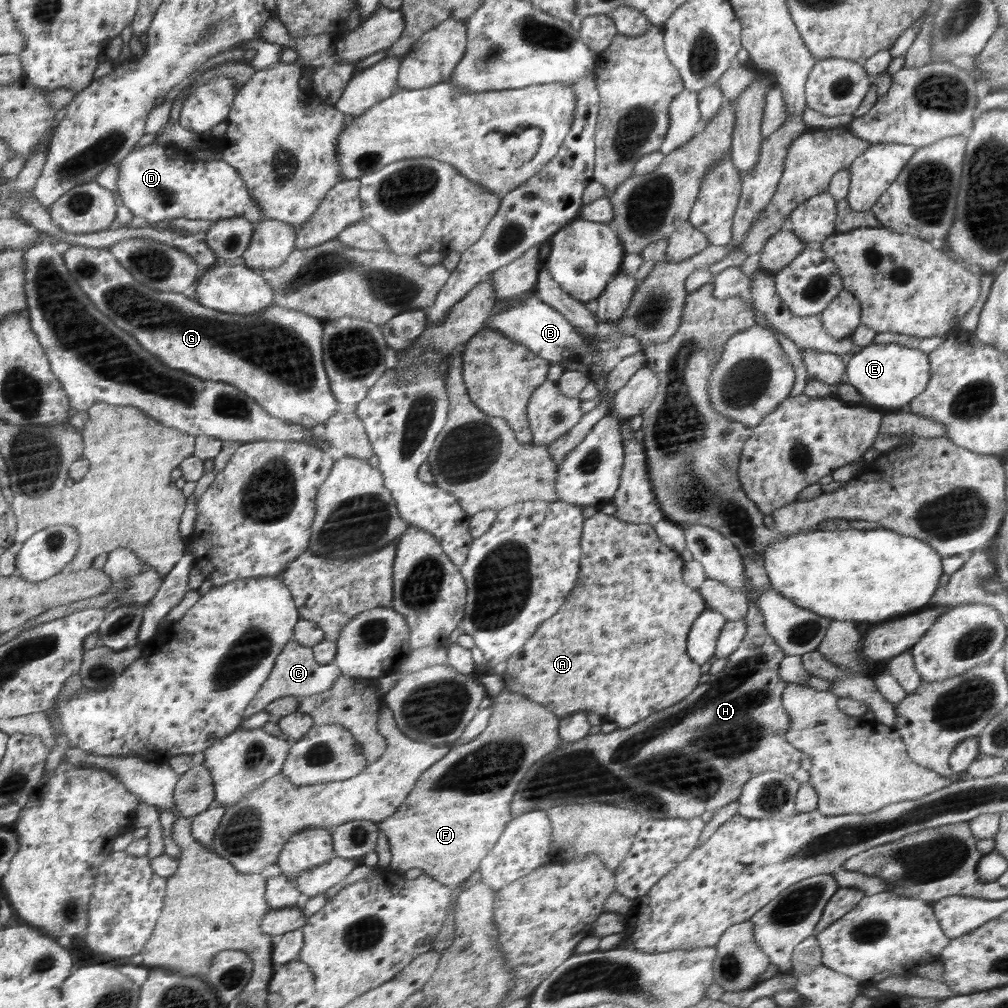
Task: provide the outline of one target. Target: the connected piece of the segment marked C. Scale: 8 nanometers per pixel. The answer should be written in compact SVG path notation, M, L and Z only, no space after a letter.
M291 640L284 646L284 650L278 655L277 664L270 671L260 690L254 695L253 700L244 710L246 721L269 708L275 701L284 697L305 697L312 694L324 692L333 688L334 682L342 676L341 667L333 660L328 664L322 664L313 657L311 646L302 646L301 643Z

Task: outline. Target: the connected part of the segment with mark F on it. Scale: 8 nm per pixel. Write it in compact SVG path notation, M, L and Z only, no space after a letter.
M505 687L493 699L493 710L486 728L474 740L460 746L454 745L454 748L446 754L446 758L442 762L438 762L438 766L430 766L428 772L422 776L422 782L418 782L418 786L414 785L414 794L410 794L410 798L406 797L406 806L402 806L402 810L398 810L398 814L394 813L394 818L388 817L378 823L380 832L387 836L390 845L391 861L388 870L394 870L403 874L410 868L419 868L423 871L422 874L438 879L438 882L445 883L446 886L454 888L460 886L471 874L480 869L481 861L488 856L490 850L500 840L501 834L505 832L505 826L512 820L513 816L510 806L512 806L513 798L516 796L514 792L516 792L516 788L520 784L520 778L524 778L524 774L530 770L530 766L534 762L538 762L538 760L542 760L544 757L548 758L548 754L554 752L562 743L560 740L560 717L549 711L548 708L527 700L527 698L520 696L518 692L512 694Z

